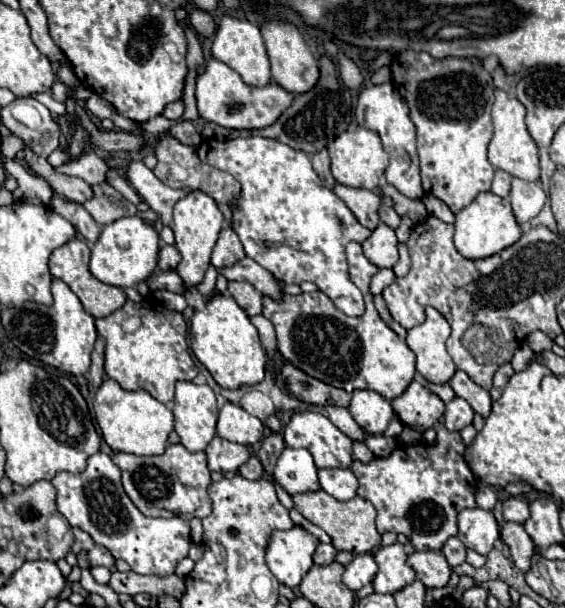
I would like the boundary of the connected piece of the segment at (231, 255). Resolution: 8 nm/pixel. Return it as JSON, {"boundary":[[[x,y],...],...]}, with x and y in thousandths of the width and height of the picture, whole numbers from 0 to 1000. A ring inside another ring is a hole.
{"boundary":[[[396,375],[386,388],[386,398],[375,414],[375,438],[389,447],[432,424],[432,405],[421,391],[421,385],[411,375]]]}

